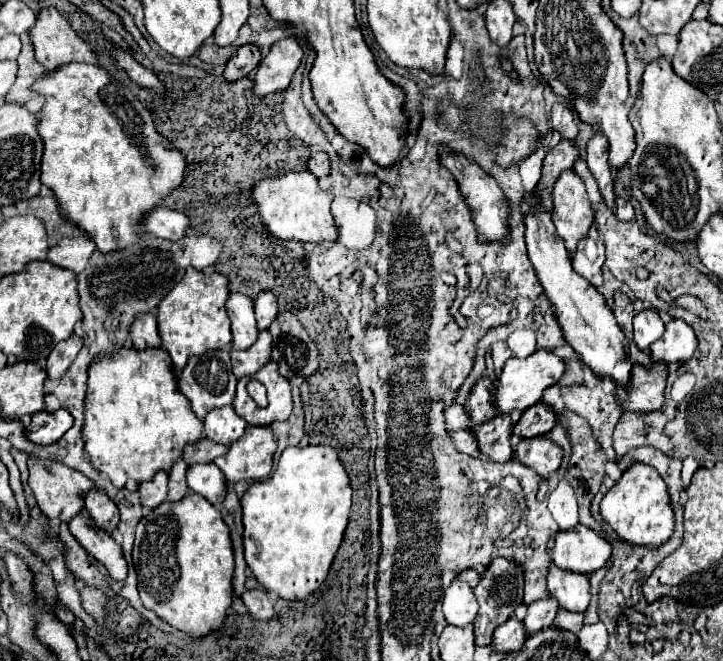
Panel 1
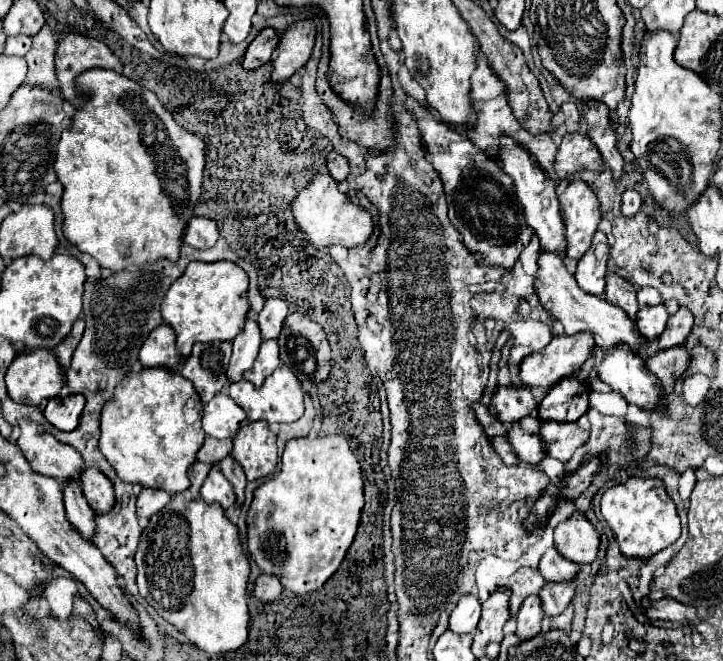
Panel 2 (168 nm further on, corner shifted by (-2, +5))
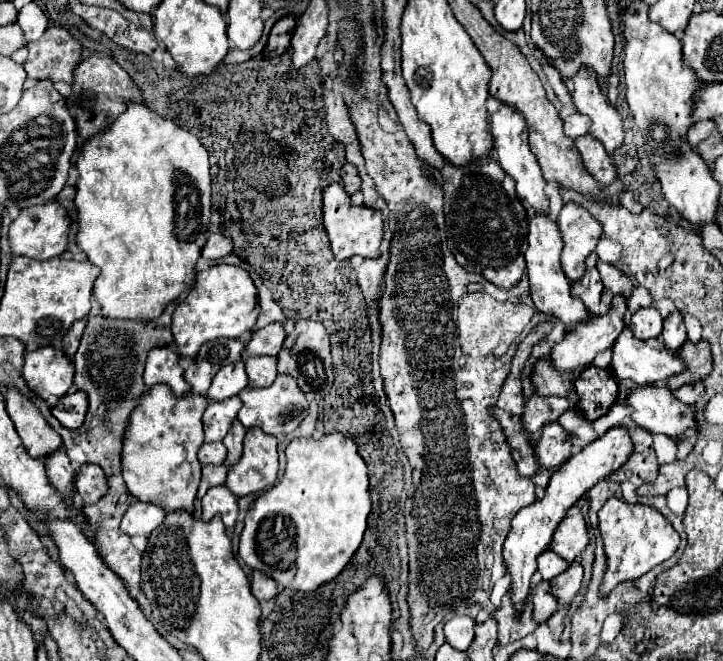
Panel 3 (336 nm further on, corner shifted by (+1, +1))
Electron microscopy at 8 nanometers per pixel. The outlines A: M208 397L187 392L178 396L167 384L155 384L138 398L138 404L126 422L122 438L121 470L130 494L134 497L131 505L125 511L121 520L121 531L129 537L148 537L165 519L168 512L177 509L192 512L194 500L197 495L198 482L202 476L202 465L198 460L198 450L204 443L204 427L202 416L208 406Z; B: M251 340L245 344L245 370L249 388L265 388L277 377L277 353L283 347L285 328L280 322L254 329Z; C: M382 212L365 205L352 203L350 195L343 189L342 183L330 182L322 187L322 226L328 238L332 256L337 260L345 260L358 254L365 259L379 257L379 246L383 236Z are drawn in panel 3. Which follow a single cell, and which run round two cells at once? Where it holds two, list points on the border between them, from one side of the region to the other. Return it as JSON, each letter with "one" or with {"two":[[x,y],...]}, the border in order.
{"A":{"two":[[135,500],[139,499],[155,503],[162,507],[165,513]]},"B":{"two":[[245,357],[263,354],[275,357]]},"C":"one"}

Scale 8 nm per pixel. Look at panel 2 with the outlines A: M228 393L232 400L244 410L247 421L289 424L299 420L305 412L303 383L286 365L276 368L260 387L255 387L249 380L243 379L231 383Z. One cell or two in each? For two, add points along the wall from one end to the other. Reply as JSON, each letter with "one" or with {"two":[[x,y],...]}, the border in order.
{"A":"one"}

